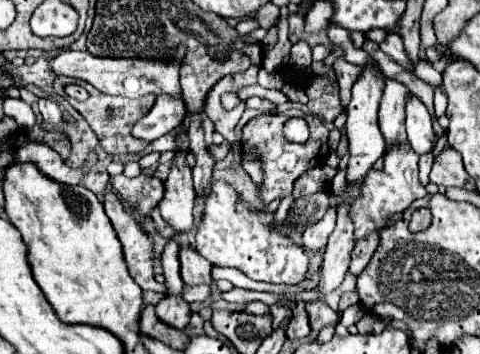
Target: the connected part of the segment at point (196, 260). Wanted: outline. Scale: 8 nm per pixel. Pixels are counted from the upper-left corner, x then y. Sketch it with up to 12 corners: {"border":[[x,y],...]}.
{"border":[[195,246],[179,250],[185,284],[211,284],[211,264]]}

